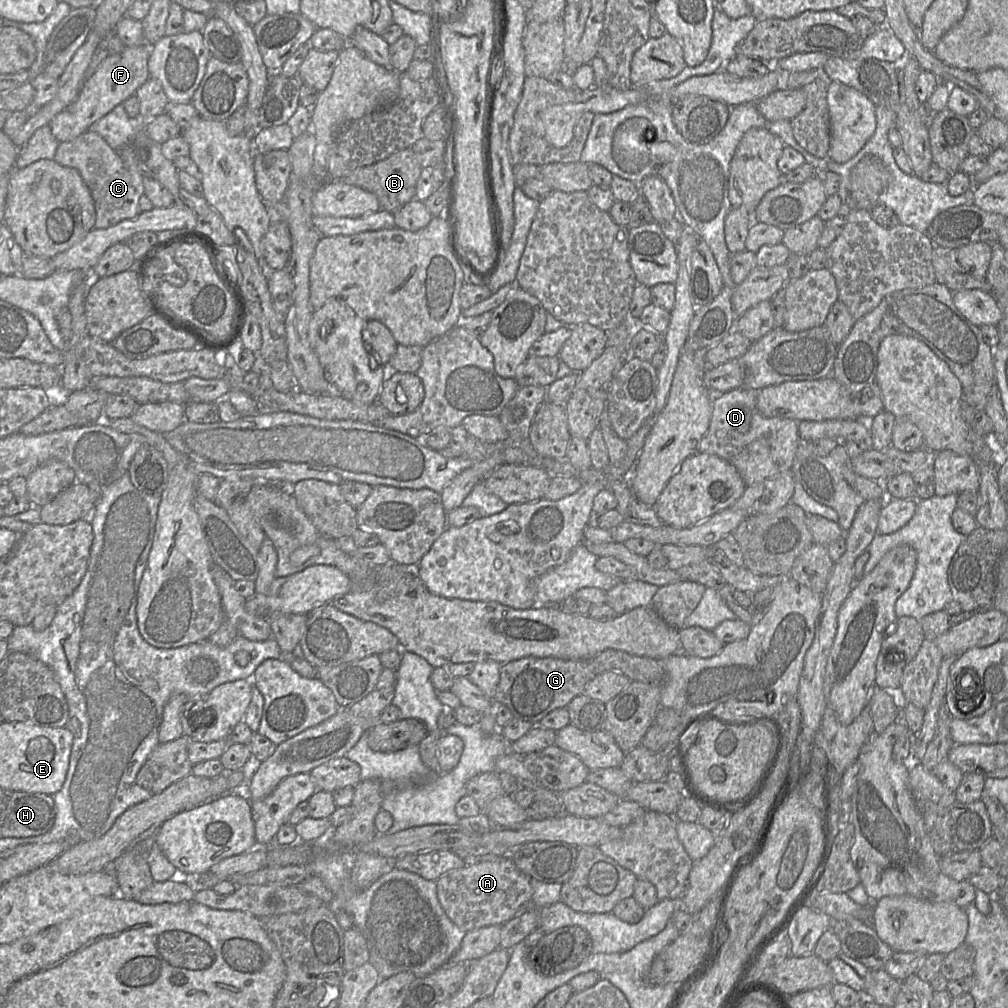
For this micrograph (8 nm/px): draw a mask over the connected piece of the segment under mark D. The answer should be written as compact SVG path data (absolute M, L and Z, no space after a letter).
M740 387L714 394L710 425L698 448L698 452L715 454L732 464L746 486L791 470L799 444L798 422L764 417L757 409L758 391Z

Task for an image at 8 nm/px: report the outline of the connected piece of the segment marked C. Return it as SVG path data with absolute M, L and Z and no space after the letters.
M86 131L71 141L59 143L54 161L62 166L76 169L88 186L96 212L94 228L109 228L141 212L139 199L144 194L144 177L130 170L99 134Z

